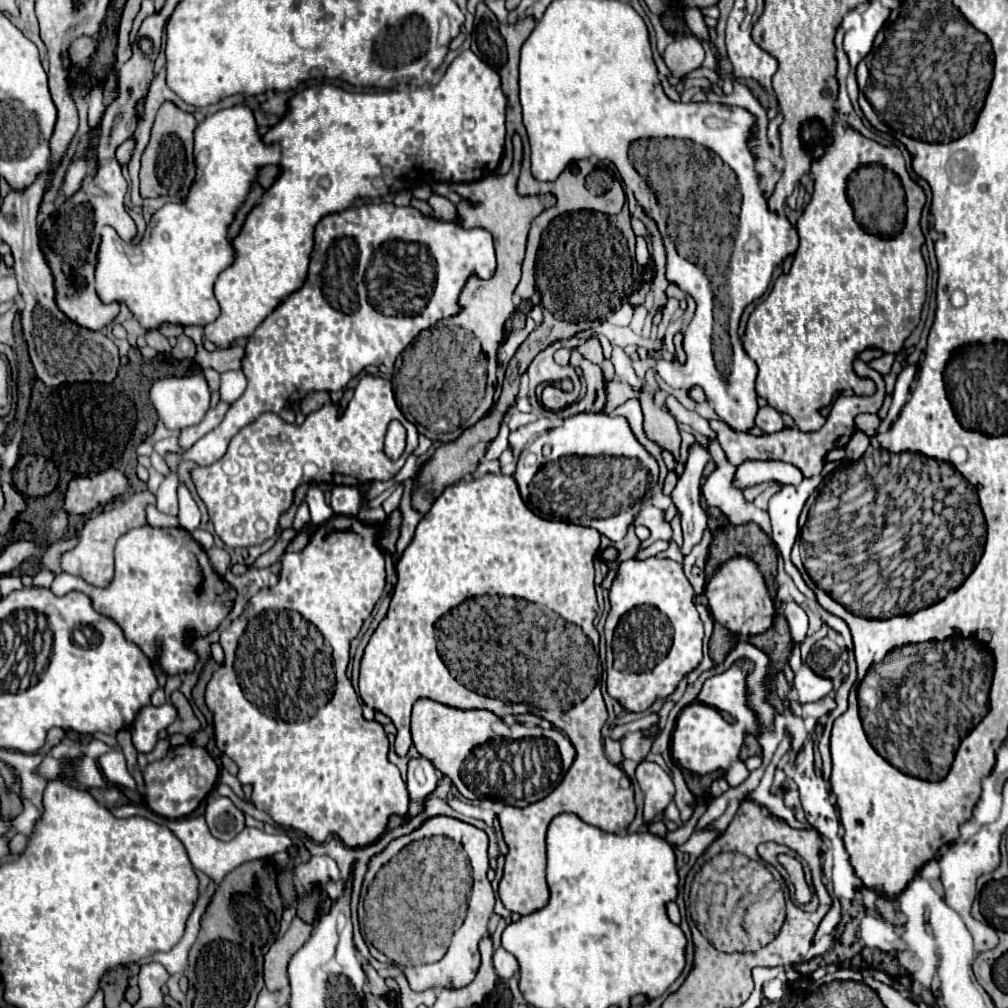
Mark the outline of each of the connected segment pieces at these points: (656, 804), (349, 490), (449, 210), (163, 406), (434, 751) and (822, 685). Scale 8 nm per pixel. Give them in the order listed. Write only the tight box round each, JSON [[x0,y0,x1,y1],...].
[[636,761,674,825],[332,487,360,517],[430,195,456,221],[150,375,210,429],[412,699,498,795],[788,647,832,703]]

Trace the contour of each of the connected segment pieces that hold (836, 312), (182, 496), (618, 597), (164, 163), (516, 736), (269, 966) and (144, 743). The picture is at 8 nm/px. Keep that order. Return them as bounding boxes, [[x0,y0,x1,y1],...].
[[742,127,926,431],[178,485,200,531],[604,557,704,711],[140,101,198,199],[510,723,540,740],[264,917,314,991],[132,703,176,753]]

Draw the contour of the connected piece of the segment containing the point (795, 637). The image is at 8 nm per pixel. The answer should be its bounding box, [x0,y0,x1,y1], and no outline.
[784,601,808,645]

